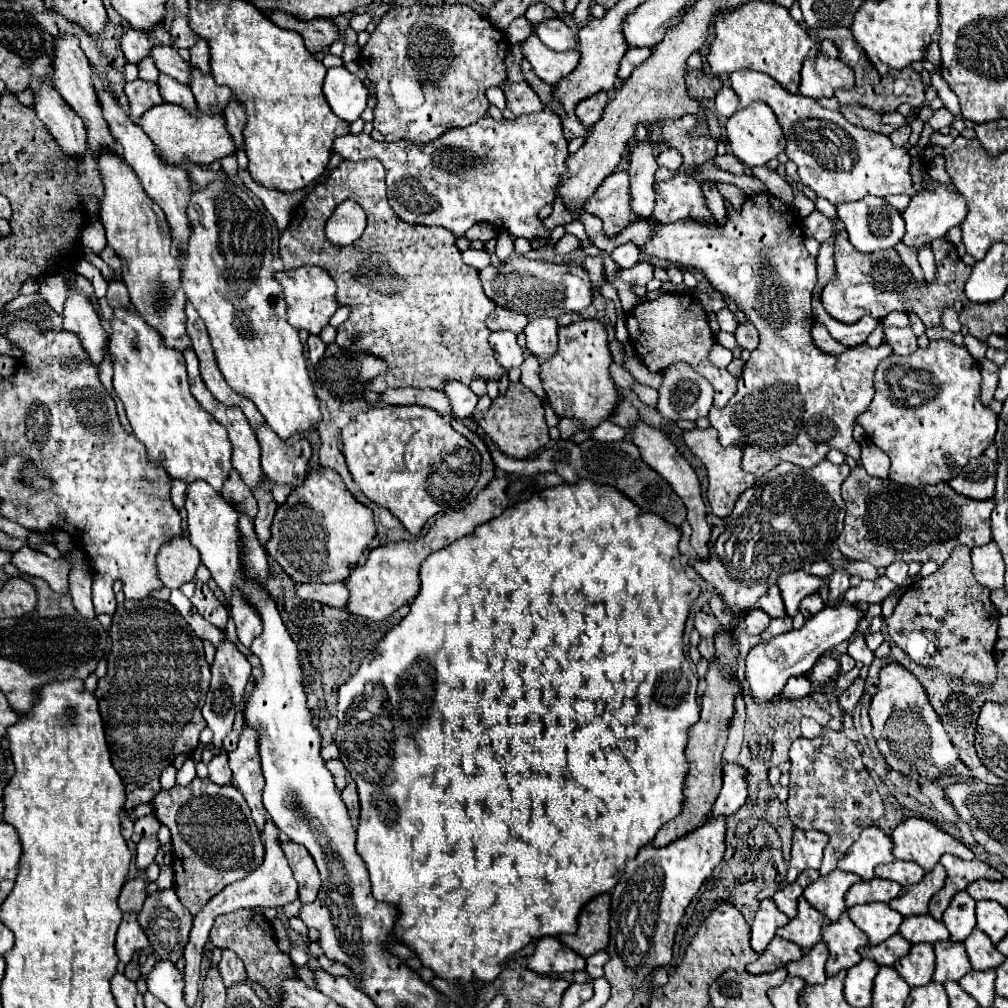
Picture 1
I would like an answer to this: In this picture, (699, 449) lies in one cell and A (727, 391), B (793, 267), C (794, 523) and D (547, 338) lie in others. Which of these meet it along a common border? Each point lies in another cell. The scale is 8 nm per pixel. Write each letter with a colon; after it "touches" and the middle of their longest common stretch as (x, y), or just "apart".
A: apart
B: touches (733, 445)
C: touches (737, 499)
D: apart

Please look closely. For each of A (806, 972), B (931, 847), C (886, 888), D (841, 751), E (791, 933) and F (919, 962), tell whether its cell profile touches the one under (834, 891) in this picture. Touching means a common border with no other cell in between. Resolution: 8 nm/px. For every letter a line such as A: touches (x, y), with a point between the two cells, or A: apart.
A: apart
B: apart
C: touches (847, 892)
D: touches (828, 873)
E: touches (815, 908)
F: apart

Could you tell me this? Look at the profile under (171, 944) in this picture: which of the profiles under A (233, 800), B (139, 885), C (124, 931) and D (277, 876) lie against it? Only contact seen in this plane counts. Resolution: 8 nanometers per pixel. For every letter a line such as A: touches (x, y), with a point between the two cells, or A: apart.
A: touches (181, 902)
B: touches (142, 905)
C: touches (143, 931)
D: touches (188, 935)

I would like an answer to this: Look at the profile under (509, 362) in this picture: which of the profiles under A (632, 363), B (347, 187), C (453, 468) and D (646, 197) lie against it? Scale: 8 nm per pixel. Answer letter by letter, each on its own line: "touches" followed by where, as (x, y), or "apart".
A: apart
B: touches (493, 352)
C: apart
D: apart

